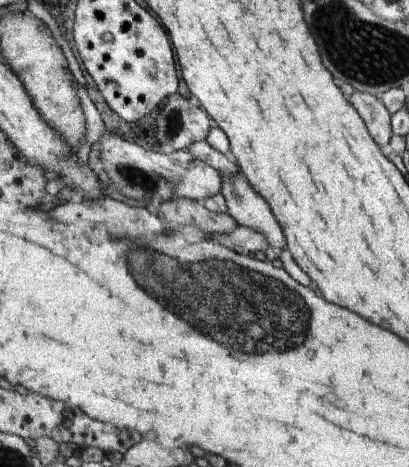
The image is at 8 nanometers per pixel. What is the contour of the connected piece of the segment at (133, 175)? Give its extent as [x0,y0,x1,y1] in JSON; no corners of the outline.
[99,130,222,215]

